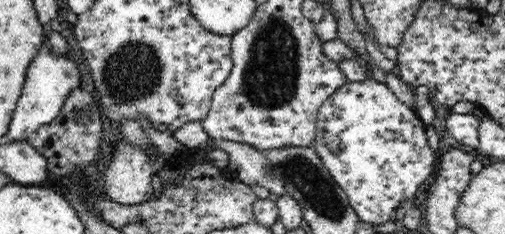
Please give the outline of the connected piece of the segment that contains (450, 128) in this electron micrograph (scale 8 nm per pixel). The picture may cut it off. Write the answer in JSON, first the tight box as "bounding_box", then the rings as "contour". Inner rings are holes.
{"bounding_box":[446,111,481,153],"contour":[[[450,111],[446,119],[448,137],[456,145],[479,153],[481,148],[480,138],[478,137],[480,119],[474,113],[458,114]]]}

